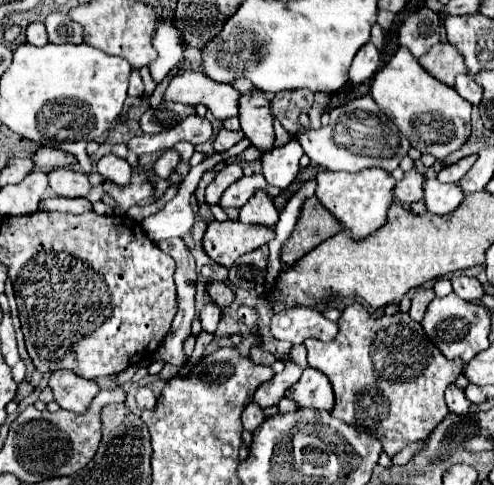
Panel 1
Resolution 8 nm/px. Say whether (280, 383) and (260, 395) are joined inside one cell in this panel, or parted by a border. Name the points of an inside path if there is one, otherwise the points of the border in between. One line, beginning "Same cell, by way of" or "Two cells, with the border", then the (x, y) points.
Same cell, by way of (272, 396)

